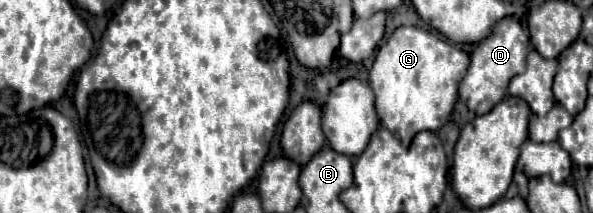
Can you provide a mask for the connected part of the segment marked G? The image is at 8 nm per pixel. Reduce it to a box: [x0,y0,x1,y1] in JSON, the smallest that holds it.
[369,26,469,148]

